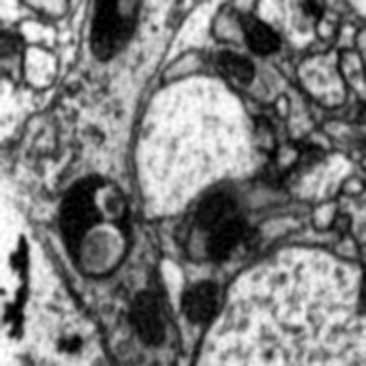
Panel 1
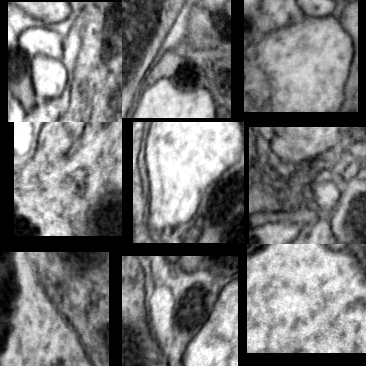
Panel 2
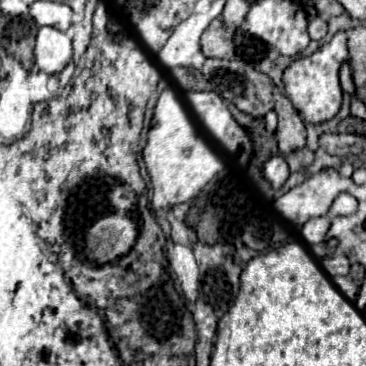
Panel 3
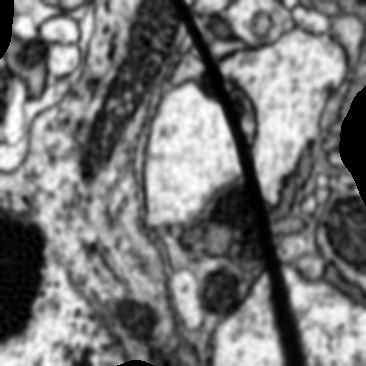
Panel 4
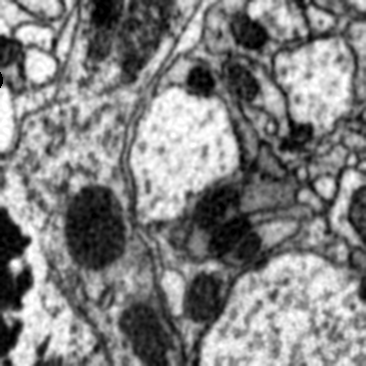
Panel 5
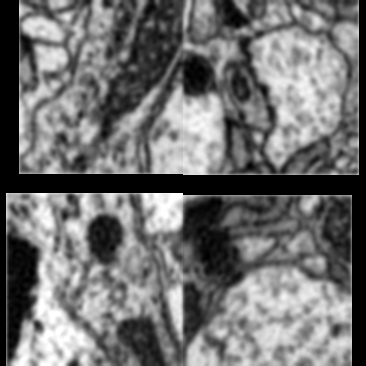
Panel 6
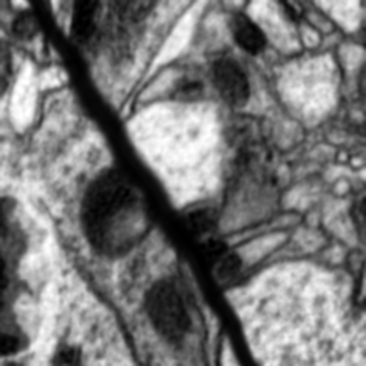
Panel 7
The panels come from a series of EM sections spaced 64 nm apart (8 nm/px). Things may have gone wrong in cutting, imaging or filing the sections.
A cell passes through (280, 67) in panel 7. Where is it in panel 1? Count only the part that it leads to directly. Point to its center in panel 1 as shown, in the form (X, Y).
(319, 75)

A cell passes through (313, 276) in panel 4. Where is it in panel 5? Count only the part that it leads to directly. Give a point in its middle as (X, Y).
(339, 253)

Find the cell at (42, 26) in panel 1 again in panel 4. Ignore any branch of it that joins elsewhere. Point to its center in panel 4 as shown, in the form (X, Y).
(64, 29)

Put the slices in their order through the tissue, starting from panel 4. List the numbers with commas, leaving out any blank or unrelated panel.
4, 6, 2, 5, 7, 3, 1

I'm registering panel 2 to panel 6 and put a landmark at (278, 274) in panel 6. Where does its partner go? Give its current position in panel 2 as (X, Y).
(297, 248)

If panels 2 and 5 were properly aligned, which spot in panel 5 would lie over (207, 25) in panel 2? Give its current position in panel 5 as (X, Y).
(221, 28)

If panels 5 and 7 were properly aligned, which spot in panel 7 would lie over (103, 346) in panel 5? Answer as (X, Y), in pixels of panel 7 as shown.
(123, 329)

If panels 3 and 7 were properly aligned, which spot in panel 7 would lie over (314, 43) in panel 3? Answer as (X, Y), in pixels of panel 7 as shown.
(308, 52)

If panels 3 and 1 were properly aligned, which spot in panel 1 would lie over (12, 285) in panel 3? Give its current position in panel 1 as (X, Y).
(16, 292)

